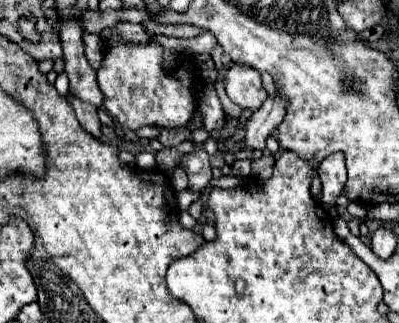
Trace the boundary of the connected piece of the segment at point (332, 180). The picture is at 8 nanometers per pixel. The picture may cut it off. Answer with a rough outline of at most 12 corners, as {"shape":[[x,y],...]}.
{"shape":[[333,153],[319,165],[323,205],[335,207],[347,169],[345,157]]}

